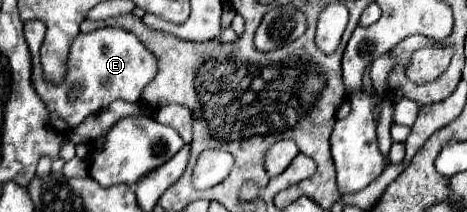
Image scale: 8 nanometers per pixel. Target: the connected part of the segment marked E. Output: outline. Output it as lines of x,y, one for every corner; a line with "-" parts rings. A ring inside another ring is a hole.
38,19
24,23
24,37
30,47
32,58
32,83
36,93
42,97
50,111
50,123
56,131
68,133
68,129
74,129
78,123
82,123
88,115
108,107
108,103
122,99
128,103
136,103
140,99
142,89
154,79
156,75
156,57
150,55
150,51
140,43
140,39
124,29
112,29
104,27
92,33
78,33
72,41
68,54
66,76
62,85
50,85
43,79
42,63
40,63
40,47
46,35
46,25
-
72,83
82,85
82,93
76,101
68,101
68,91

